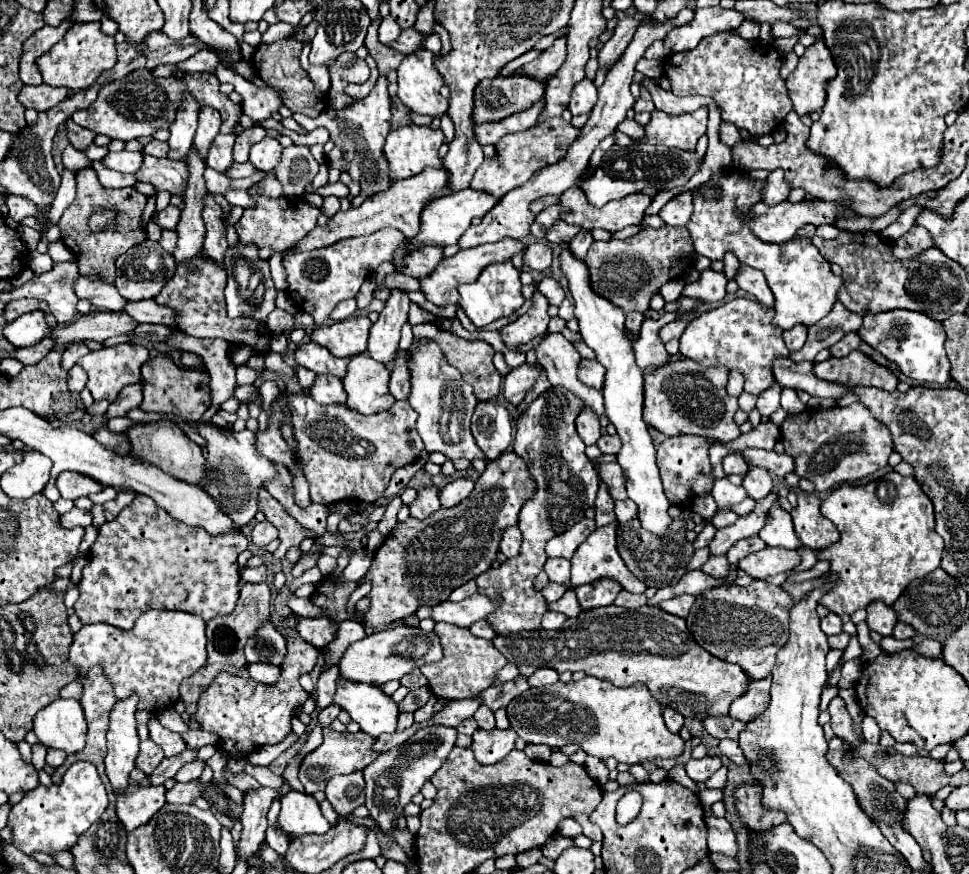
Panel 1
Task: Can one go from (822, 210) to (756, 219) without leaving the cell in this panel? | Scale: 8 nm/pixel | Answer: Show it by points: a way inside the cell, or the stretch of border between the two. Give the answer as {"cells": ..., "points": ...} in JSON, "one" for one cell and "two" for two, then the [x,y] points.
{"cells":"one","points":[[761,219]]}

